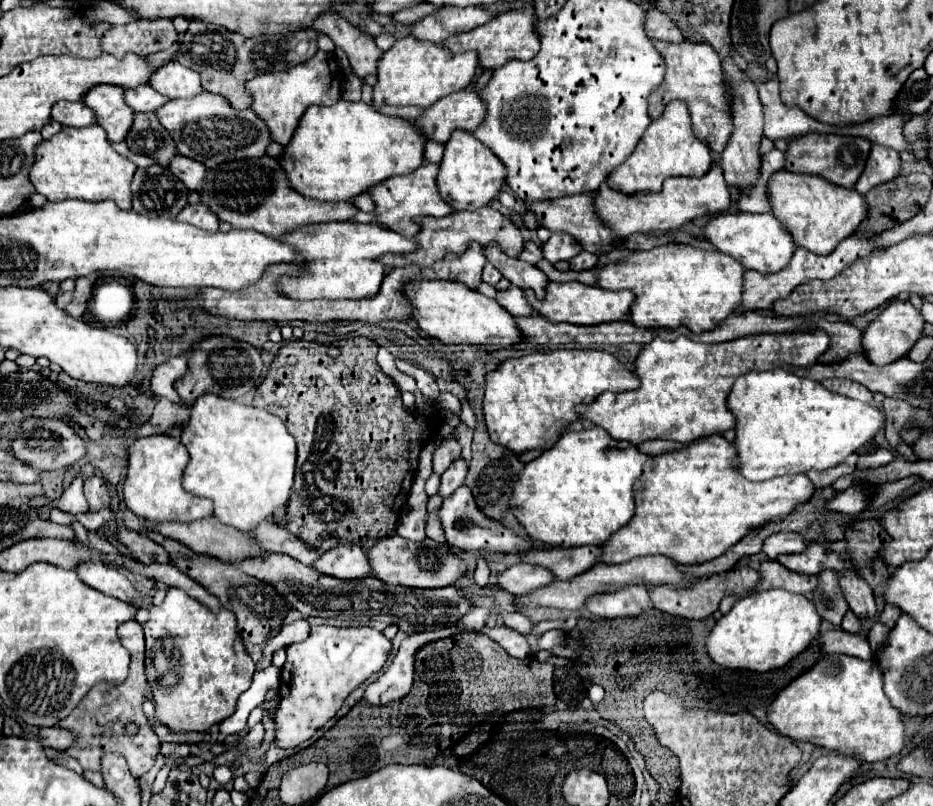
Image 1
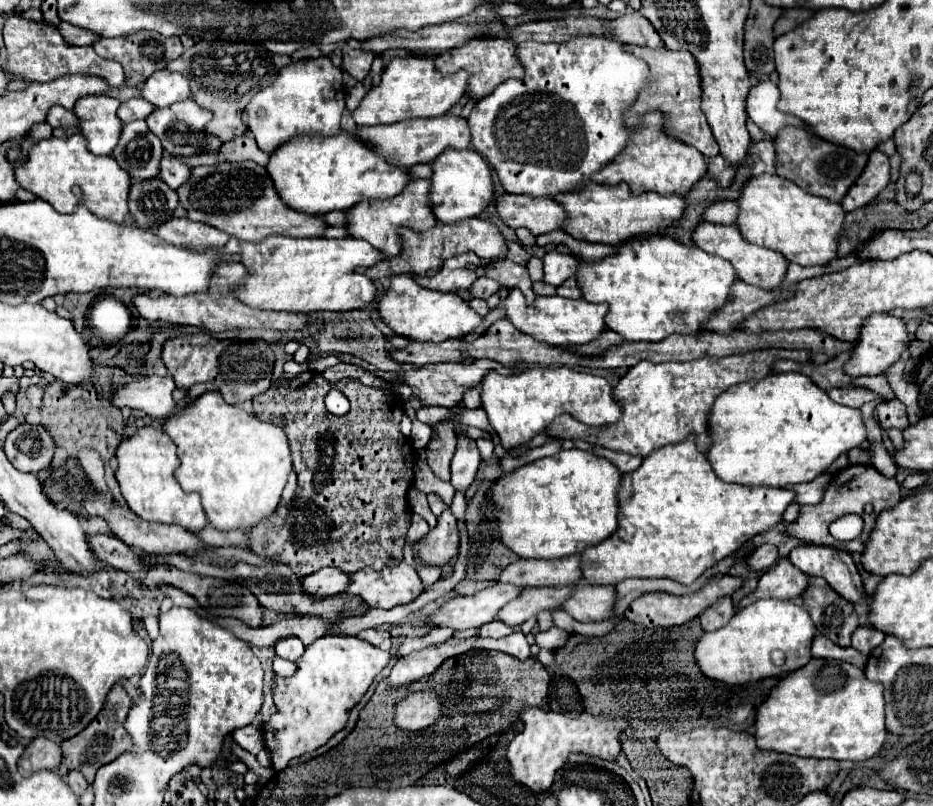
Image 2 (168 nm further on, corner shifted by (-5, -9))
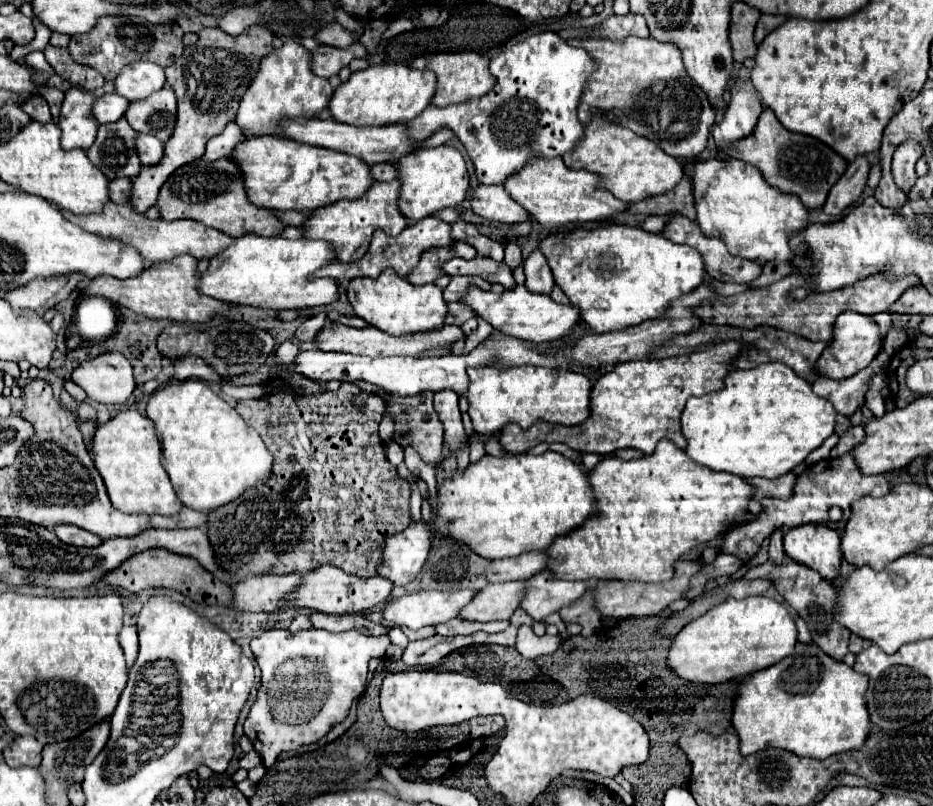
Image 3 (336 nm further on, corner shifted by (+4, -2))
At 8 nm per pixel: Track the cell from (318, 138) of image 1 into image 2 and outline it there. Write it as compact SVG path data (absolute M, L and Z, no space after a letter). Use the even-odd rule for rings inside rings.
M340 131L336 137L292 137L288 145L280 145L266 165L272 183L282 201L308 215L324 215L328 211L348 211L362 199L388 199L400 193L410 181L408 171L388 165L370 145L358 141L352 133Z

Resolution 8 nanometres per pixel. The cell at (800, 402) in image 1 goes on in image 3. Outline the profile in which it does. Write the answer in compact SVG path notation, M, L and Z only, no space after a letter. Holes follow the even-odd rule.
M781 362L761 364L751 370L735 368L725 378L725 386L699 398L689 398L681 416L683 434L687 438L685 452L697 464L717 472L731 472L743 478L779 478L799 466L815 448L827 440L837 426L837 410L831 402L817 396L811 384L799 378L789 366Z

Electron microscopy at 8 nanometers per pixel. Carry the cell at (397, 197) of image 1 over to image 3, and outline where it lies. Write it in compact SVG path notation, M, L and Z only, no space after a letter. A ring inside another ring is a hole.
M375 182L371 190L357 200L339 200L335 204L315 210L309 220L303 224L305 236L311 240L327 240L337 250L339 262L361 260L369 250L369 240L377 228L383 228L387 236L397 236L407 228L407 218L399 212L399 194L401 182Z

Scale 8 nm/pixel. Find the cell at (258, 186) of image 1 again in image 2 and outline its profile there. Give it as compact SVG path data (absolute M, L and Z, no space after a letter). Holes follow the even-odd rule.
M254 161L244 163L218 163L212 167L192 167L188 185L176 189L180 205L186 209L186 217L212 225L238 241L258 243L268 235L290 235L290 237L318 237L326 225L316 215L294 211L282 203L276 195L272 179L266 169Z

